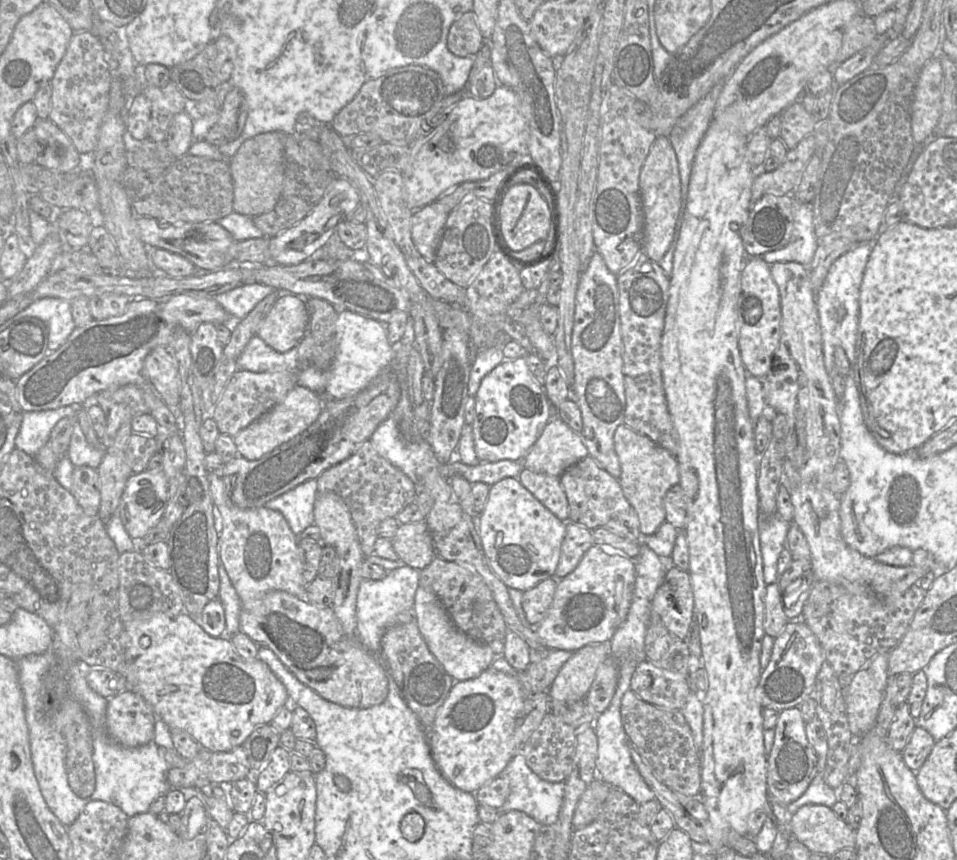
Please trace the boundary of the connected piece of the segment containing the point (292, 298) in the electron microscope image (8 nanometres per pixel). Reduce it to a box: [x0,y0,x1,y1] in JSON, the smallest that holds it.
[257,292,308,353]

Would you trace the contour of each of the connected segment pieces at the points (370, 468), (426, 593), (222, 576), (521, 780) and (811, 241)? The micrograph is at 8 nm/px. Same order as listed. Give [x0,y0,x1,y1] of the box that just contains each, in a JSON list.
[[318,440,418,556],[413,581,496,681],[218,554,242,639],[498,754,564,827],[761,199,819,266]]

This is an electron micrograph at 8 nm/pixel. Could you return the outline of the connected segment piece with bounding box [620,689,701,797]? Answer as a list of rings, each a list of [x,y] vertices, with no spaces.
[[[629,689],[622,697],[620,713],[631,746],[652,767],[658,778],[674,791],[698,797],[701,787],[700,755],[681,710],[661,709],[643,701]]]

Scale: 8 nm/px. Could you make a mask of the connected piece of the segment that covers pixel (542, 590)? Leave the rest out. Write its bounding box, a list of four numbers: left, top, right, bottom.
[522,576,558,625]

